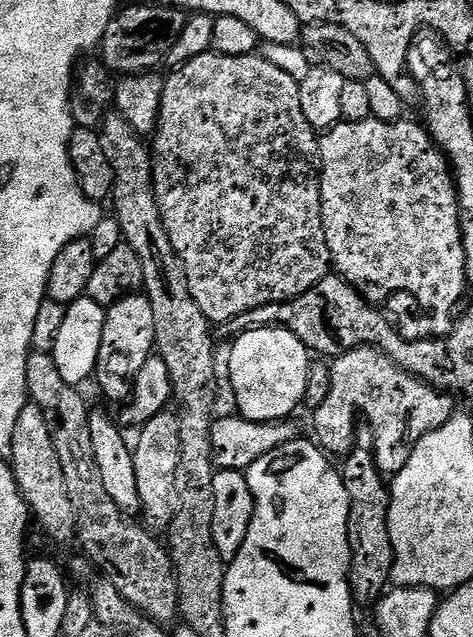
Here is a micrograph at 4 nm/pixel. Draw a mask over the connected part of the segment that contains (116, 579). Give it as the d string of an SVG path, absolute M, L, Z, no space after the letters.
M33 351L26 365L26 385L28 398L46 413L46 425L50 425L50 437L54 437L54 449L58 449L58 461L62 461L62 474L66 477L66 493L70 493L70 505L74 505L76 518L76 539L80 543L79 550L87 555L93 568L103 578L108 579L126 597L137 611L153 621L176 619L180 606L180 594L176 584L176 570L172 564L172 556L165 544L155 539L151 530L145 529L139 522L131 523L129 516L118 505L114 505L114 497L108 496L102 485L102 476L98 474L98 461L94 461L94 441L90 433L90 404L83 399L77 388L66 385L62 373L58 373L58 365L54 365L51 355L43 355Z

